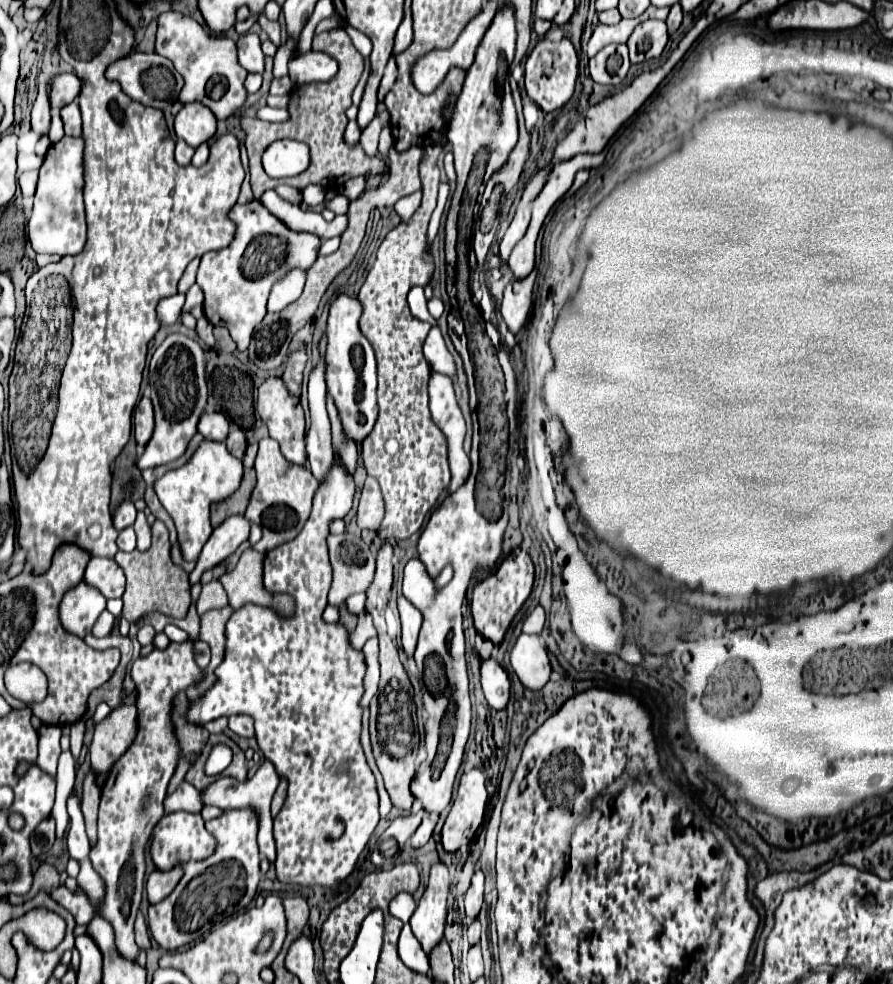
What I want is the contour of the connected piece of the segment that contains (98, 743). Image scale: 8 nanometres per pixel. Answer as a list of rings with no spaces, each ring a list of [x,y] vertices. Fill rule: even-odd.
[[[119,703],[103,721],[95,727],[95,737],[89,747],[91,767],[95,773],[95,783],[99,785],[99,773],[113,767],[113,761],[123,755],[123,751],[135,741],[137,735],[137,709],[133,703]]]

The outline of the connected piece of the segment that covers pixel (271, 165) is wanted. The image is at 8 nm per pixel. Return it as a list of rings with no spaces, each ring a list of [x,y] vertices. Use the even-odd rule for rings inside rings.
[[[277,139],[263,153],[263,169],[269,177],[291,177],[299,175],[309,165],[309,147],[291,141]]]

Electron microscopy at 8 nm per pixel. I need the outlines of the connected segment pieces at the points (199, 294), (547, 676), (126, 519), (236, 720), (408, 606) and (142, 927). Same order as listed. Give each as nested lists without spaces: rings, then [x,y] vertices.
[[[193,285],[189,291],[187,291],[187,301],[183,305],[183,313],[191,313],[193,307],[201,305],[203,303],[203,291],[199,289],[199,285]]]
[[[519,635],[511,651],[511,667],[531,691],[541,691],[551,681],[551,661],[539,635]]]
[[[123,501],[121,507],[117,509],[115,517],[113,517],[113,525],[117,531],[125,529],[125,527],[131,527],[135,523],[135,517],[137,517],[137,509],[131,501]]]
[[[231,715],[229,729],[233,729],[233,733],[237,733],[239,737],[253,739],[253,719],[247,715]]]
[[[399,597],[397,603],[399,603],[399,613],[401,613],[401,625],[403,625],[403,637],[401,637],[403,649],[407,655],[411,655],[415,649],[415,643],[417,643],[419,627],[421,627],[421,613],[405,597]]]
[[[139,913],[139,917],[137,917],[137,921],[135,921],[135,941],[137,941],[139,949],[151,948],[148,925],[146,925],[146,920],[143,919],[141,913]]]

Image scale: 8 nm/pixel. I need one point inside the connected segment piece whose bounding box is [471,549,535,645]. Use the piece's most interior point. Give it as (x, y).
(497, 600)

